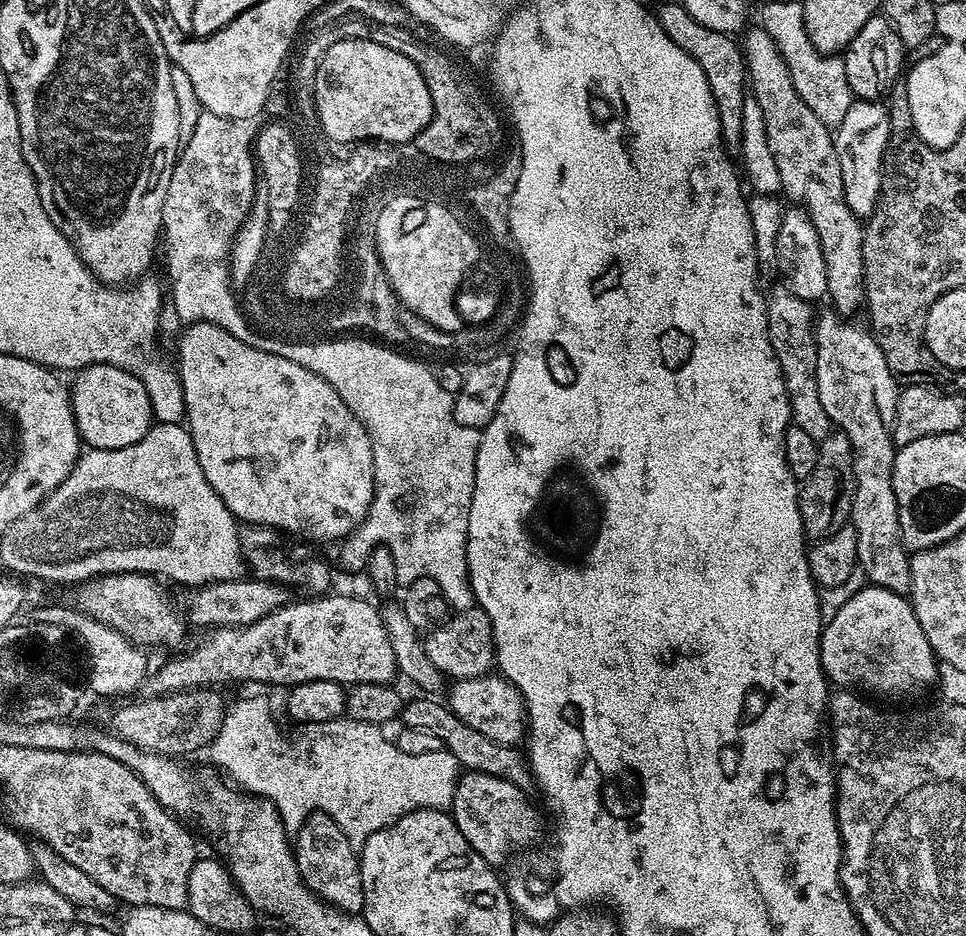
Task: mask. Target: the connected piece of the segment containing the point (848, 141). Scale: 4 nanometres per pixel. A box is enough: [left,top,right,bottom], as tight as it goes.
[834,98,892,217]

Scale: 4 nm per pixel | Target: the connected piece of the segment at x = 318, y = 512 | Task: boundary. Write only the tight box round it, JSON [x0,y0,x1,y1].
[178,324,374,542]

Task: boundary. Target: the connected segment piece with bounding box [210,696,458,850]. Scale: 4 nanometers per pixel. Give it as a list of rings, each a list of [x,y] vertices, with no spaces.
[[[252,696],[249,700],[238,701],[233,708],[231,705],[225,711],[222,726],[210,745],[211,763],[237,789],[270,801],[278,810],[285,830],[290,834],[296,834],[312,812],[325,812],[341,827],[353,847],[359,850],[364,847],[370,834],[390,826],[406,814],[417,812],[419,808],[448,810],[452,807],[458,765],[446,751],[402,754],[395,742],[384,737],[383,727],[361,720],[333,718],[317,724],[301,724],[293,729],[287,736],[276,725],[271,706]]]

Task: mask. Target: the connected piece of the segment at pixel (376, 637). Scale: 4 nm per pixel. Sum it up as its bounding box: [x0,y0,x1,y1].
[146,595,398,696]

